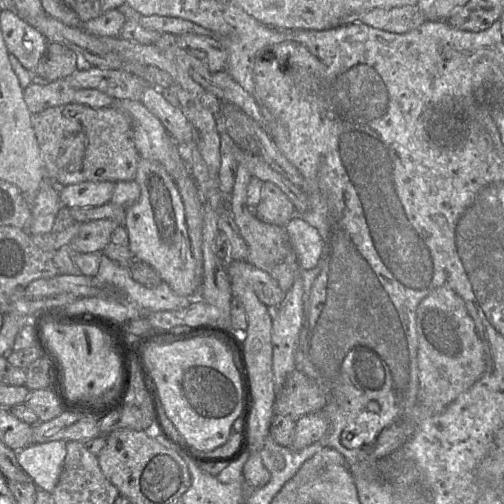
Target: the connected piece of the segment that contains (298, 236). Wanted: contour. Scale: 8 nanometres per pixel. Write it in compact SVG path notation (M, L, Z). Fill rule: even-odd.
M293 217L284 227L296 253L301 270L314 268L322 255L323 241L316 228L300 217Z

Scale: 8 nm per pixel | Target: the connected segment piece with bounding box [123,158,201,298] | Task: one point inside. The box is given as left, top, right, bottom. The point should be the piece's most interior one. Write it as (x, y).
(158, 236)

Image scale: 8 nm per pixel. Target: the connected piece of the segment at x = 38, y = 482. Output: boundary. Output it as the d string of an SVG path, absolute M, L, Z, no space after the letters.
M63 440L30 444L17 452L17 461L37 489L52 493L58 483L66 456Z

